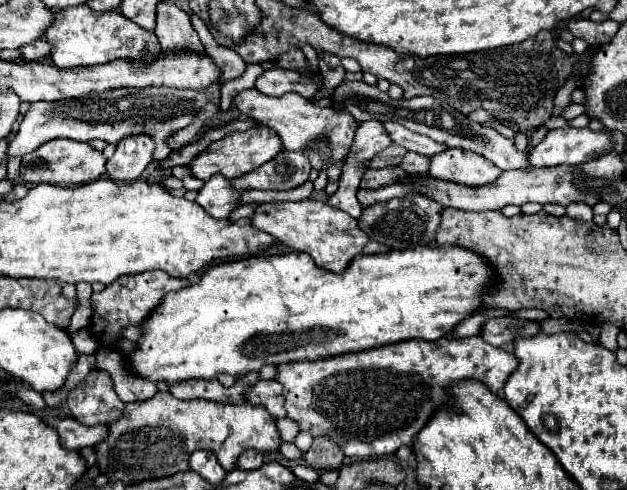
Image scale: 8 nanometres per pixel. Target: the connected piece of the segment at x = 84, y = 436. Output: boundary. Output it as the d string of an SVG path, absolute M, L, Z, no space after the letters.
M52 418L50 426L54 426L60 434L60 444L68 450L80 450L84 446L96 446L102 438L108 436L108 424L86 426L76 418Z

